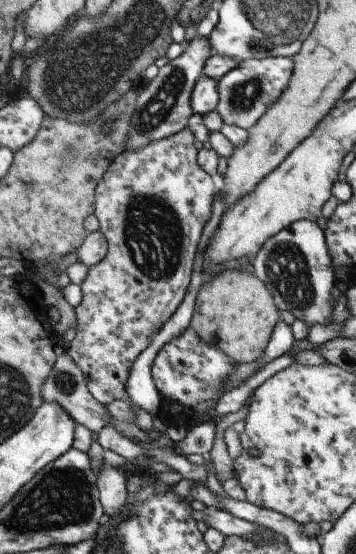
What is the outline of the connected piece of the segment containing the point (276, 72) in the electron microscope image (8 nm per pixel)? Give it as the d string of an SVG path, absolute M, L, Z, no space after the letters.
M265 56L238 60L232 70L218 79L217 115L225 125L248 130L287 87L293 60L286 56Z

